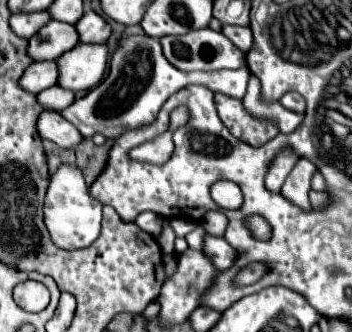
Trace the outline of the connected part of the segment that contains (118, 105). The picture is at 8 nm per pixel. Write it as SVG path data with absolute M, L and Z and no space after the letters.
M135 34L121 38L109 66L109 74L89 94L77 98L71 108L65 108L61 116L69 120L85 138L103 134L105 138L117 138L129 130L153 124L163 102L179 88L189 84L201 84L213 92L221 92L231 98L243 98L249 80L249 68L237 70L213 70L213 72L179 72L163 54L157 38L147 34Z

